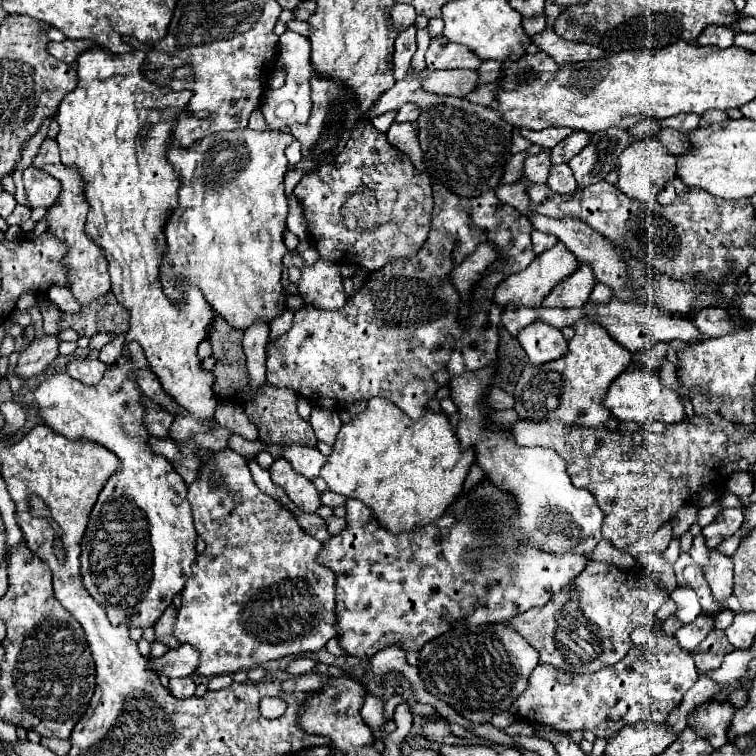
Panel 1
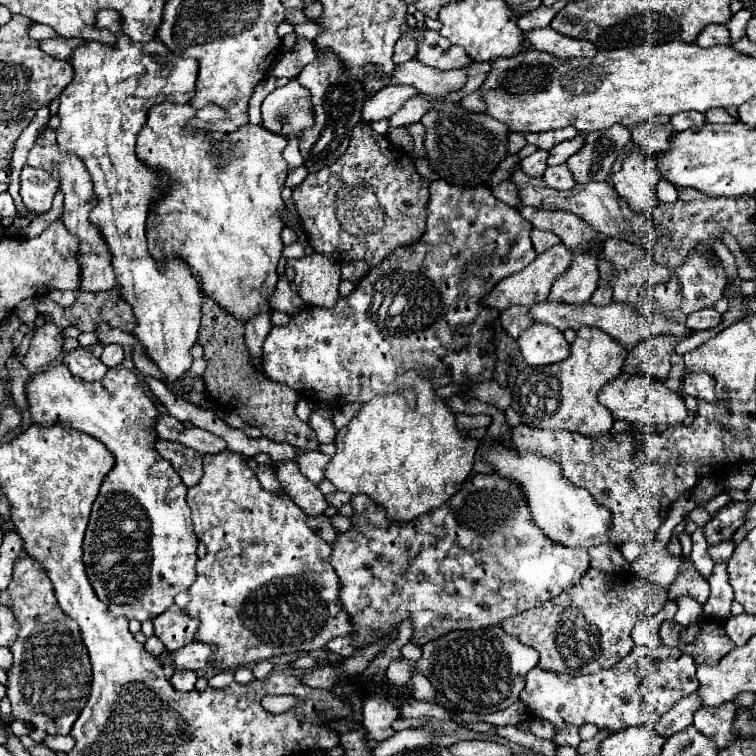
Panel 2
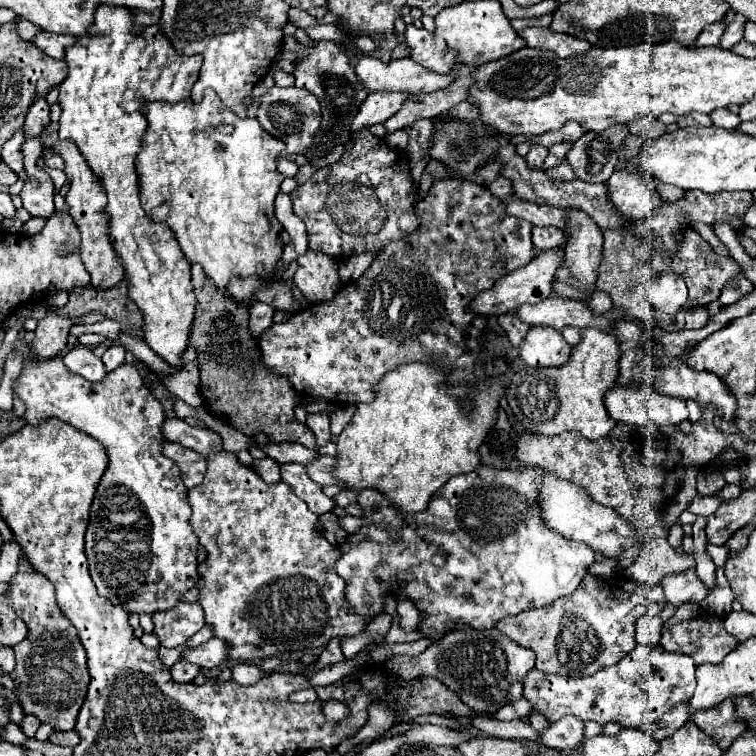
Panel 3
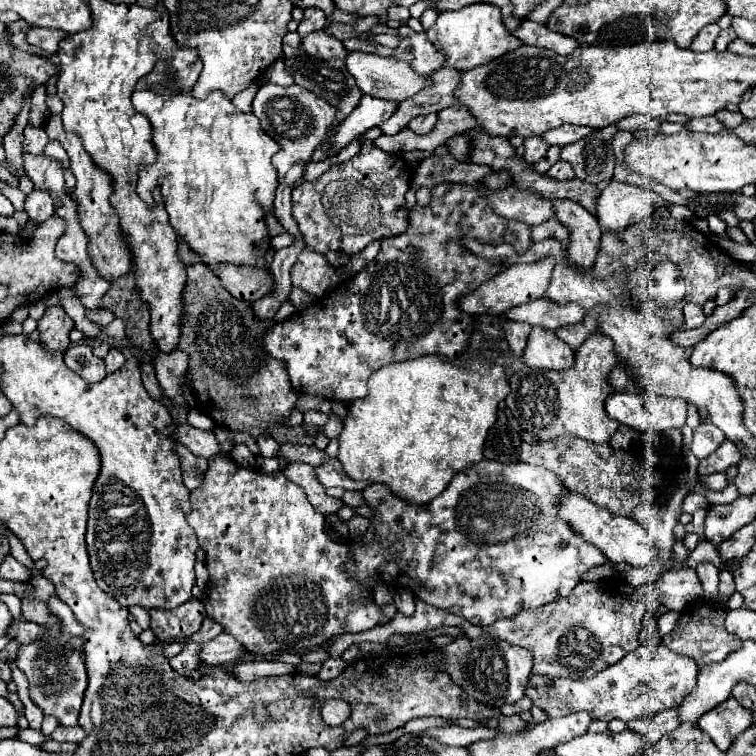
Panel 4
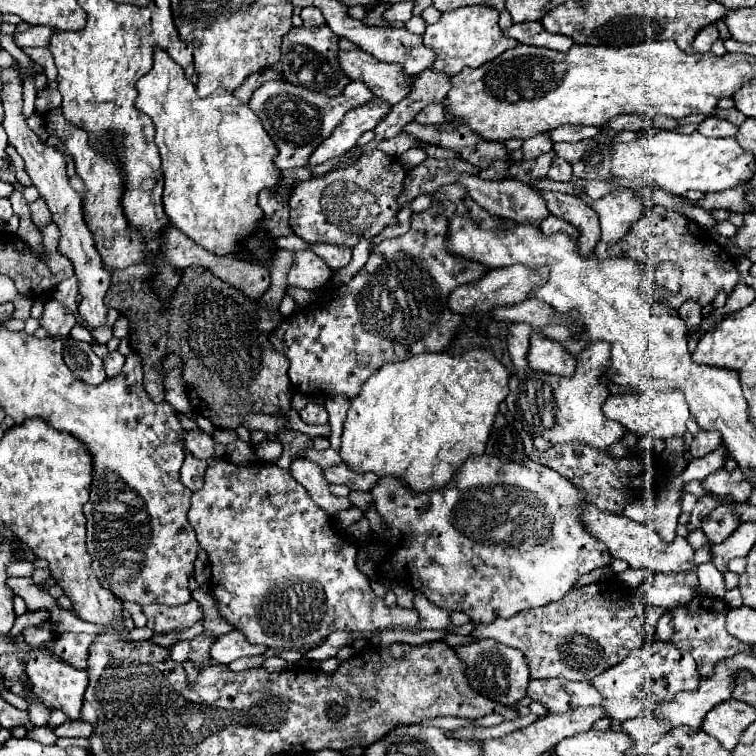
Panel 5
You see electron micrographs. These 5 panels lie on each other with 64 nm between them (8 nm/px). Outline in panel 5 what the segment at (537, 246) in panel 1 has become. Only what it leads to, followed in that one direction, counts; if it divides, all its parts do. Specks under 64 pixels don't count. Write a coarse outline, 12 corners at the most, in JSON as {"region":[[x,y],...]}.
{"region":[[556,216],[542,220],[542,234],[562,232],[576,238],[578,230]]}

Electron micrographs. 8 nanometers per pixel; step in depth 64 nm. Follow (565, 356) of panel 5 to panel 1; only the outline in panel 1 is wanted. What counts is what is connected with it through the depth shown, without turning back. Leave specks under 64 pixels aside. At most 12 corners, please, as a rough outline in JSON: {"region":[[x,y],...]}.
{"region":[[542,320],[518,332],[532,364],[568,352],[562,332]]}

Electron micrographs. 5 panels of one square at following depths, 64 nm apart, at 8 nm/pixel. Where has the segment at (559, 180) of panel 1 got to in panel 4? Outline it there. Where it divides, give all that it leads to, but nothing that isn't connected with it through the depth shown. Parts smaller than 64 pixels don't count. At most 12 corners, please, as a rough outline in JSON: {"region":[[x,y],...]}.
{"region":[[560,160],[548,170],[554,180],[574,178],[568,162]]}

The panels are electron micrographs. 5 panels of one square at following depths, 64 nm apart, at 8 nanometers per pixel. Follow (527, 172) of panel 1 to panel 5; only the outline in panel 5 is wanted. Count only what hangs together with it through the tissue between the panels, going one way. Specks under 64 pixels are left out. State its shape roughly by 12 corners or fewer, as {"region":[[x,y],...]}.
{"region":[[536,134],[522,144],[526,160],[552,150],[548,134]]}

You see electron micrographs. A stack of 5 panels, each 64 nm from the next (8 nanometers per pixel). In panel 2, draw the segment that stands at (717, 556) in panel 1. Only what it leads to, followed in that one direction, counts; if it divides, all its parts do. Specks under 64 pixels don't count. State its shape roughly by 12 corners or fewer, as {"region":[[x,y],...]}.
{"region":[[726,562],[714,564],[704,616],[720,620],[734,600]]}

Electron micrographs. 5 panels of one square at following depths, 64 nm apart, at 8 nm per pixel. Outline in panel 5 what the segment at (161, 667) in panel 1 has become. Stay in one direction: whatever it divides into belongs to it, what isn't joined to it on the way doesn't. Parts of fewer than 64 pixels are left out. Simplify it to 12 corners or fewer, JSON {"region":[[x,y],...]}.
{"region":[[238,630],[218,636],[210,658],[230,664],[242,656],[266,652]]}

